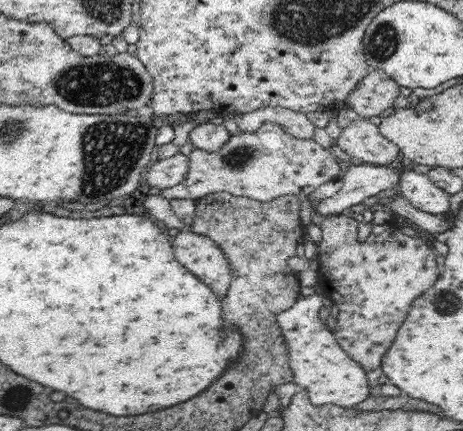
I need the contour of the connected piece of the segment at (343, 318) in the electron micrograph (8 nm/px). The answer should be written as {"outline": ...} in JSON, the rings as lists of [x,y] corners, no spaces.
{"outline":[[[336,214],[328,216],[321,224],[322,255],[318,254],[318,261],[320,261],[322,271],[318,274],[317,283],[327,301],[338,305],[338,314],[335,319],[331,320],[336,321],[336,327],[332,327],[334,335],[344,351],[348,351],[348,354],[352,355],[353,360],[356,359],[362,365],[366,365],[364,369],[366,369],[368,379],[373,387],[386,385],[390,379],[384,375],[380,365],[382,365],[384,355],[390,347],[380,347],[380,345],[392,345],[398,329],[402,327],[402,323],[410,311],[410,305],[424,291],[428,291],[428,287],[432,287],[440,279],[441,270],[434,259],[437,253],[434,249],[432,250],[429,240],[423,236],[414,238],[406,235],[394,222],[373,225],[365,244],[358,242],[356,218],[345,214]]]}

